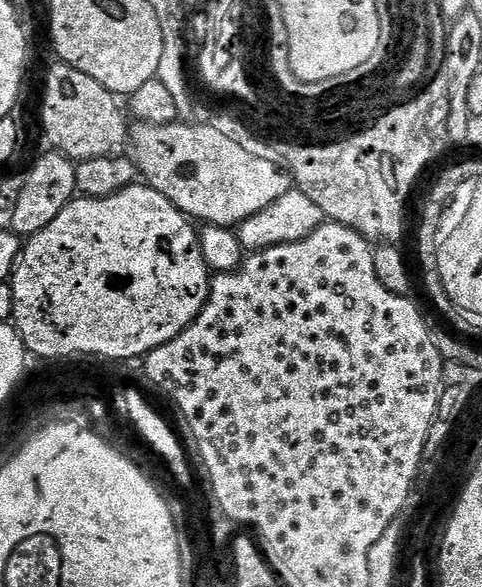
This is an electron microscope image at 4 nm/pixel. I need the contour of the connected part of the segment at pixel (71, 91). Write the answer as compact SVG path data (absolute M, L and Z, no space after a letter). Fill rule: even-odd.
M55 64L47 74L47 87L43 90L43 130L47 133L48 140L55 145L52 147L72 160L84 162L97 156L118 155L122 151L119 149L126 147L129 142L128 119L124 107L123 110L119 107L119 102L120 99L97 84L93 76L85 76L85 72L77 72L77 68L66 64Z

